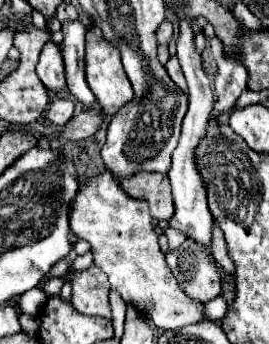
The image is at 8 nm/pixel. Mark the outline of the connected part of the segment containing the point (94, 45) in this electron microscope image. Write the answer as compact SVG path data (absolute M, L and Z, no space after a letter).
M90 27L86 33L86 57L84 57L84 71L86 71L86 81L92 93L96 95L100 109L104 115L112 117L120 107L130 103L134 99L132 85L124 73L122 61L120 61L120 49L114 47L110 41L104 39L100 27Z

